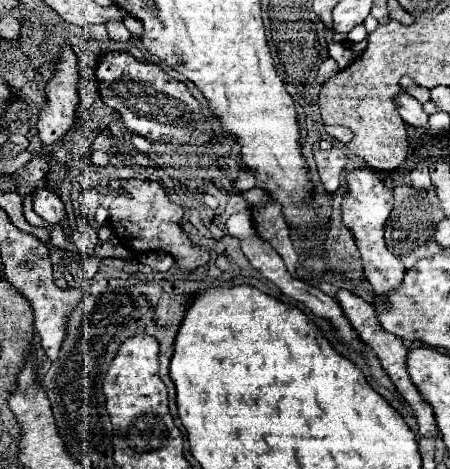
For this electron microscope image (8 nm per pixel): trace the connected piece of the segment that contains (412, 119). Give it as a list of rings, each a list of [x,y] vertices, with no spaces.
[[[400,92],[396,98],[394,98],[394,102],[396,102],[396,108],[398,108],[398,114],[402,116],[402,120],[406,122],[406,124],[410,124],[410,126],[420,126],[420,128],[424,128],[428,134],[434,134],[430,128],[428,128],[428,114],[424,114],[424,110],[422,110],[422,104],[418,102],[418,100],[414,100],[410,94],[406,94],[406,92]]]

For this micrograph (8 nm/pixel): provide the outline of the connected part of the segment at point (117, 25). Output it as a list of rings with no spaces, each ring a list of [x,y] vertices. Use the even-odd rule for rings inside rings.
[[[106,22],[106,28],[108,28],[108,36],[112,40],[118,40],[118,42],[128,42],[130,40],[130,32],[126,30],[126,26],[122,22]]]

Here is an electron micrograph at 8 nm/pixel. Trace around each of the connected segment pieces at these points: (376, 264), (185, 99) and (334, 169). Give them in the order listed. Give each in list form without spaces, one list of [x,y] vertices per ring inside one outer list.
[[[358,166],[346,174],[346,192],[342,200],[342,222],[356,240],[356,246],[362,258],[364,280],[372,284],[374,292],[380,296],[378,304],[382,306],[386,304],[382,298],[390,290],[398,288],[398,284],[402,284],[402,276],[406,272],[404,264],[386,248],[386,240],[384,240],[384,226],[390,216],[392,204],[394,204],[392,190],[378,178],[378,174],[372,168]]]
[[[106,52],[106,56],[98,58],[94,76],[96,76],[96,82],[98,82],[102,102],[120,114],[124,126],[132,134],[140,134],[150,142],[170,142],[170,144],[206,144],[206,142],[212,140],[208,116],[200,110],[198,100],[188,92],[184,82],[170,78],[160,68],[160,64],[136,60],[128,52]]]
[[[330,148],[330,150],[318,150],[314,154],[316,160],[316,168],[322,180],[322,186],[326,192],[336,192],[336,188],[340,186],[340,178],[344,174],[346,168],[346,154],[342,148]]]

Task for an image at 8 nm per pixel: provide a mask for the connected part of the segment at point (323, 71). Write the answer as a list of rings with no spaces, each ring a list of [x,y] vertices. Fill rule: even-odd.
[[[332,58],[324,60],[324,62],[320,64],[320,68],[318,68],[317,83],[322,86],[326,83],[326,80],[330,80],[330,76],[334,76],[338,70],[340,70],[340,68],[338,68],[338,64],[336,64]]]

